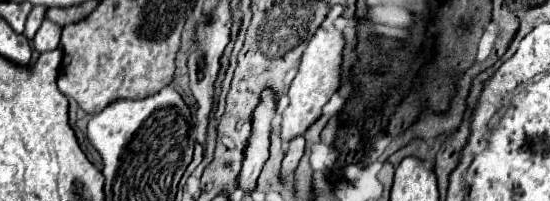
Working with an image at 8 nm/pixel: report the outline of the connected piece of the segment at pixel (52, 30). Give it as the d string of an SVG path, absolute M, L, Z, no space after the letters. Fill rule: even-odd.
M43 20L41 28L37 30L35 38L33 38L33 48L37 52L47 52L47 50L53 50L59 46L59 38L61 38L61 28L55 26L53 22L47 22Z

